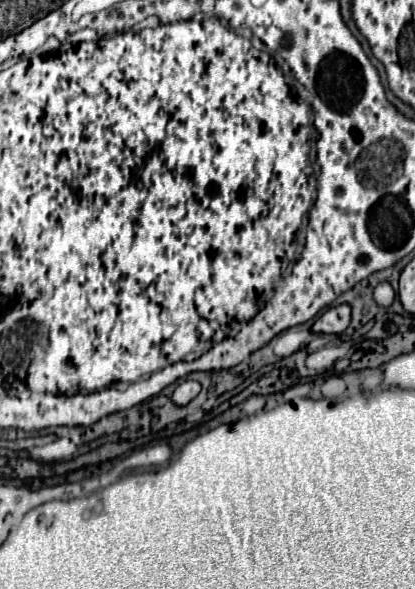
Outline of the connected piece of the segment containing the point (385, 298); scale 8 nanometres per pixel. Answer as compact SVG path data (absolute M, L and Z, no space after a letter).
M383 282L383 284L379 284L377 288L375 288L375 302L381 306L381 308L389 308L391 304L393 304L393 298L395 298L395 292L393 292L393 288L391 288L391 284L389 282Z

